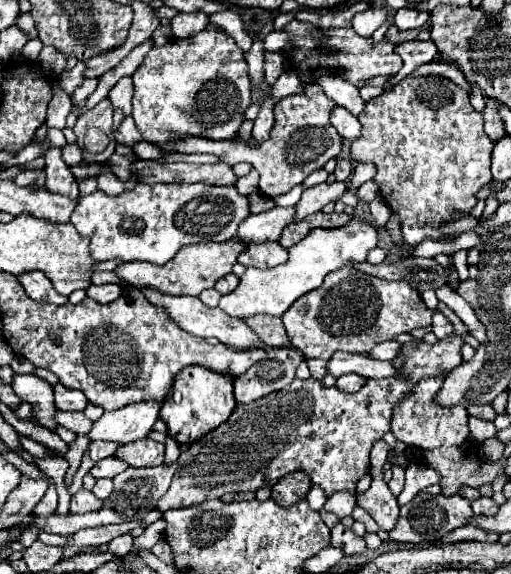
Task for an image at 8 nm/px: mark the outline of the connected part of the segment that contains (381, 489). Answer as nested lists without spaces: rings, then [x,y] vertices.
[[[380,467],[372,469],[370,475],[372,475],[372,485],[368,491],[356,493],[356,503],[374,517],[374,521],[380,525],[380,529],[390,531],[398,521],[398,511],[400,511],[398,501],[390,493],[386,481],[382,479]]]

